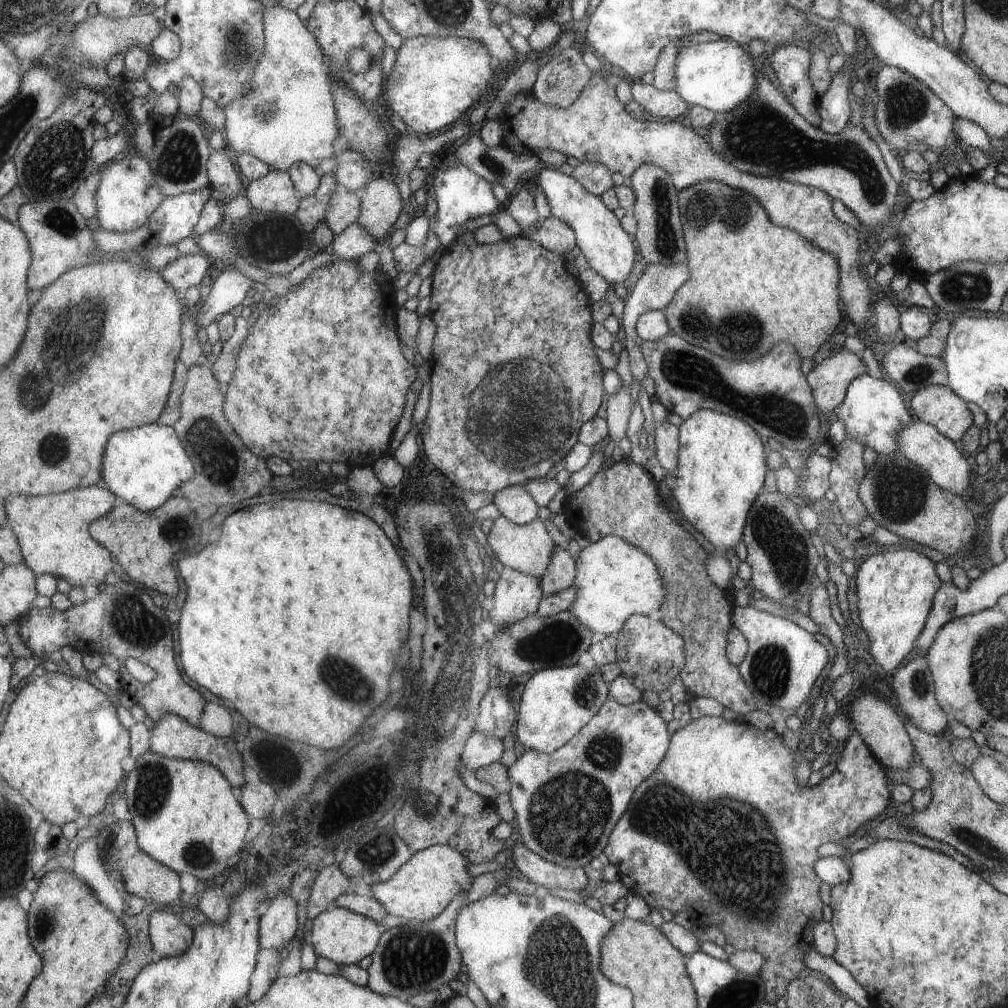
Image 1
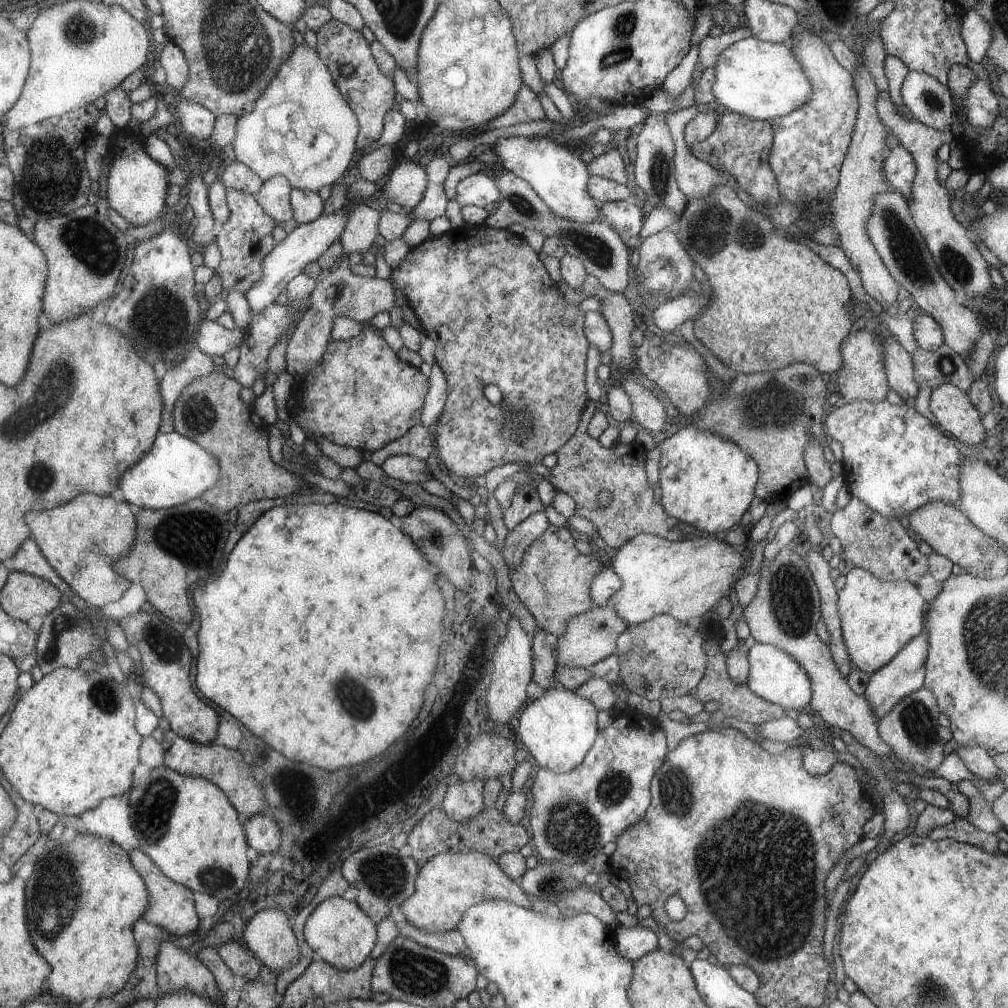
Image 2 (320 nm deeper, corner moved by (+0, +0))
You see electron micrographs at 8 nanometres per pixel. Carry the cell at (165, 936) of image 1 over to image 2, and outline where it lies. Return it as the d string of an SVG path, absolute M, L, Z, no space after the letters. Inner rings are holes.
M158 936L157 984L161 994L189 991L210 1001L219 1001L222 993L215 984L212 972L187 950L179 950L171 942Z

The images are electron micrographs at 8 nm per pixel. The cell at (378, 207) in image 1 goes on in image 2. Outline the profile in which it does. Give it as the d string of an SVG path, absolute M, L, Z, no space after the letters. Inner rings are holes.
M412 161L393 167L385 184L387 201L412 209L423 198L428 186L425 168Z

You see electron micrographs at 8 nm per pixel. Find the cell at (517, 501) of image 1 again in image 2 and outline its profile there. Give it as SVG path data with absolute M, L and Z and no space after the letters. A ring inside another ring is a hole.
M535 511L519 521L508 533L506 533L502 547L500 548L503 560L510 568L517 567L522 559L525 549L547 527L547 518L541 511Z

